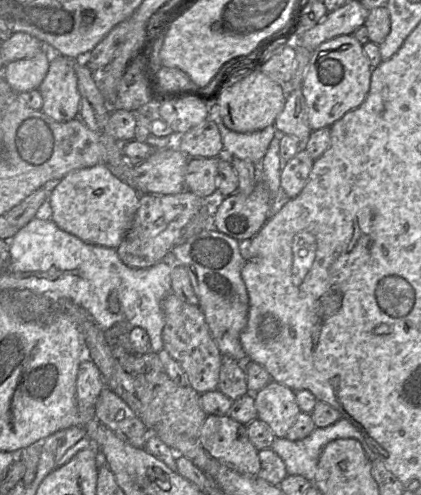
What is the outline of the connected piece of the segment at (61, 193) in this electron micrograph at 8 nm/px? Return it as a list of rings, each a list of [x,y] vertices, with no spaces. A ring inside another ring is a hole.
[[[103,163],[67,173],[50,185],[46,210],[56,225],[86,243],[117,248],[139,207],[139,191],[117,178]]]

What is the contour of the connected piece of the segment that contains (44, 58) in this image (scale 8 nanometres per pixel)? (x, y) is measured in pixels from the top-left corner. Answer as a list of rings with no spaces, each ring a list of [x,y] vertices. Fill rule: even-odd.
[[[47,49],[32,58],[6,63],[2,75],[16,93],[39,89],[53,54],[56,53]]]

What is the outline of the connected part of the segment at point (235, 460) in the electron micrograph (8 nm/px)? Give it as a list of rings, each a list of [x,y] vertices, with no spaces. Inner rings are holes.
[[[207,415],[198,435],[201,446],[213,458],[247,476],[260,470],[259,451],[250,442],[247,425],[228,415]]]

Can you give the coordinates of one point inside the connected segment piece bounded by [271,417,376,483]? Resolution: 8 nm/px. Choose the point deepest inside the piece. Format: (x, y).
(300, 457)

